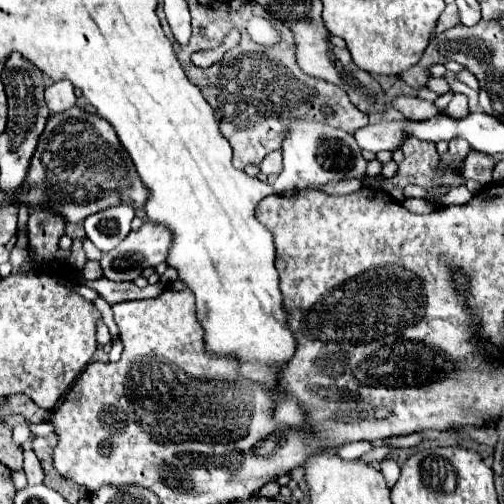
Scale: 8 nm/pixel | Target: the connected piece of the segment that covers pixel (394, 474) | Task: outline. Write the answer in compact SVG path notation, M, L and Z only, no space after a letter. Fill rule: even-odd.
M385 460L385 462L381 462L381 472L383 472L385 480L387 480L387 486L393 488L393 484L395 484L397 478L399 478L399 466L397 466L397 462L395 462L395 460Z

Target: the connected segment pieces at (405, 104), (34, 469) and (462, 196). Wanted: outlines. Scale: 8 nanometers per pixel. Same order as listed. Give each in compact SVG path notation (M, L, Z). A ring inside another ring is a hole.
M401 96L401 98L395 98L393 106L395 106L397 110L401 110L405 118L415 120L415 122L431 120L431 118L435 118L435 116L445 116L445 114L447 114L445 110L439 110L433 102L427 102L427 100L415 98L415 96Z
M25 446L25 464L23 464L23 470L27 474L27 482L33 486L33 484L41 484L43 482L43 468L39 464L39 458L35 456L35 452L31 450L31 446Z
M459 186L459 188L449 190L449 192L443 196L443 204L445 204L445 206L451 206L451 204L467 204L471 198L473 198L473 194L471 194L465 186Z

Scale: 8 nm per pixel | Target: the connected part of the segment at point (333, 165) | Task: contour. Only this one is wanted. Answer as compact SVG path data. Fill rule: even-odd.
M291 120L281 144L281 152L283 152L283 172L273 182L273 188L277 194L283 196L291 196L299 190L309 190L333 180L345 180L345 178L361 180L367 166L351 134L343 132L341 128L329 126L327 122Z

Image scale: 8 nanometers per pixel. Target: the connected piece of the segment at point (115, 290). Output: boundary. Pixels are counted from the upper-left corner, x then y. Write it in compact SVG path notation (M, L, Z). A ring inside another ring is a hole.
M79 276L79 282L97 290L101 298L105 298L111 306L113 304L119 304L119 302L127 302L127 300L141 300L141 298L155 298L161 290L163 290L163 284L157 282L157 284L149 284L147 288L137 288L133 282L113 282L113 280L107 280L107 278L101 278L101 280L85 280Z

